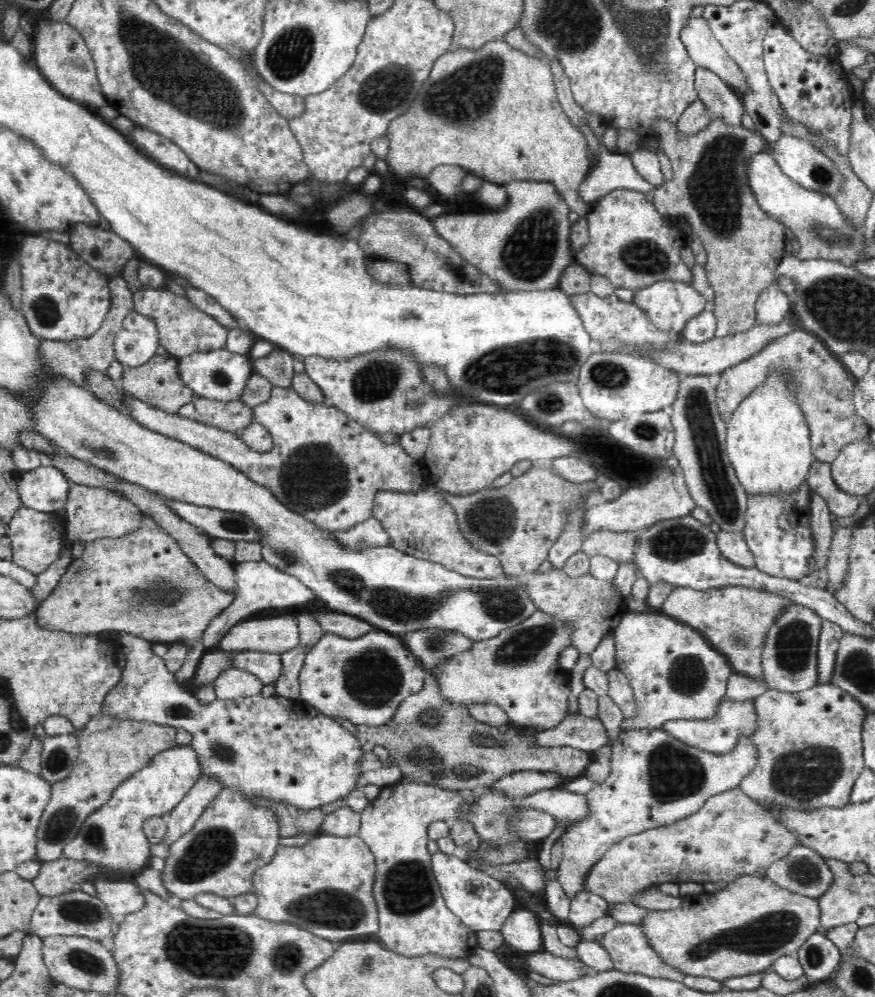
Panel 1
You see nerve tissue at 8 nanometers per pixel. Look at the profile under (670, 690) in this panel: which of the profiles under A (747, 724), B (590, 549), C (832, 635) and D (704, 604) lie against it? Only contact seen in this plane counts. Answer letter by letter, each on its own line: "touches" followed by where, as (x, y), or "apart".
A: touches (695, 718)
B: apart
C: apart
D: touches (701, 635)

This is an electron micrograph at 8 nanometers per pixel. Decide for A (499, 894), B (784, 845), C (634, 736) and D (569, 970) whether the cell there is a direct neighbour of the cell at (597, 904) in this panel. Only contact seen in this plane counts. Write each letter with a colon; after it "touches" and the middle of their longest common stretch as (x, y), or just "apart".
A: apart
B: touches (598, 895)
C: touches (577, 893)
D: apart

